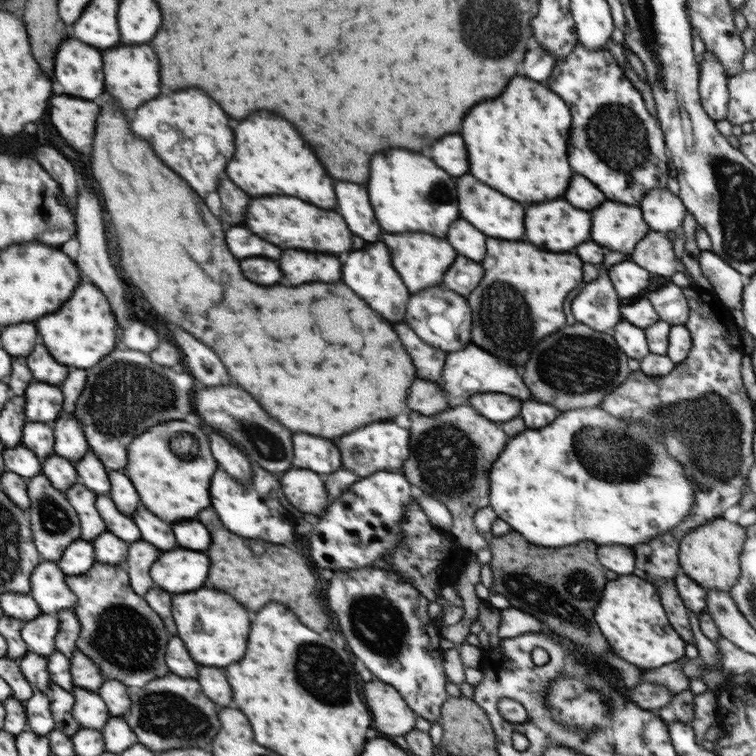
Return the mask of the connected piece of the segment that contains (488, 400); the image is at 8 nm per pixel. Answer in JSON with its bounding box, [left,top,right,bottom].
[469,394,520,422]

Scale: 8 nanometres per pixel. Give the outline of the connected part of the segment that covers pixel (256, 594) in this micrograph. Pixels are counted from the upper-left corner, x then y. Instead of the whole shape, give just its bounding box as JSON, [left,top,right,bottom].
[198,508,336,632]

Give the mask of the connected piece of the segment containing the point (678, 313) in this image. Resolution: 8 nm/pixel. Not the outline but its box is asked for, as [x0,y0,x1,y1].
[647,281,689,325]

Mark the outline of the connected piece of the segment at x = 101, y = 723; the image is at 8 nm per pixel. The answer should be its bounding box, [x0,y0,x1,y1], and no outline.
[74,686,110,730]

